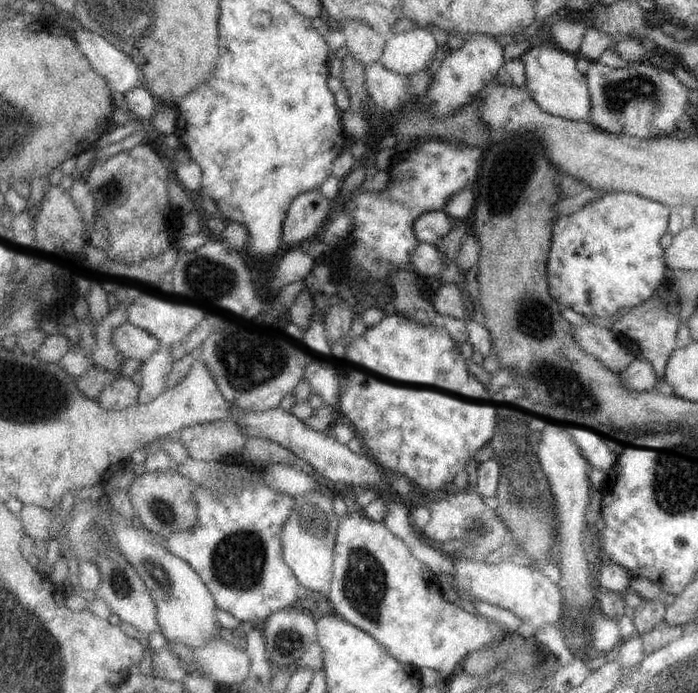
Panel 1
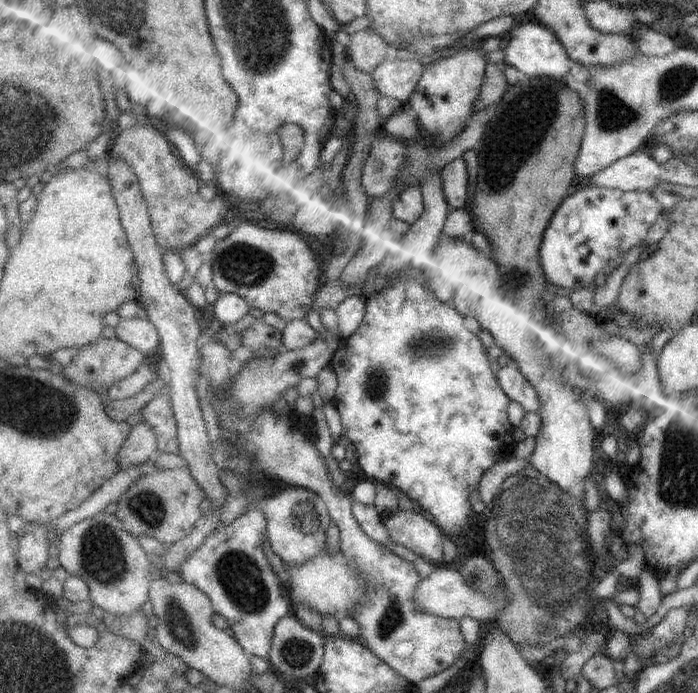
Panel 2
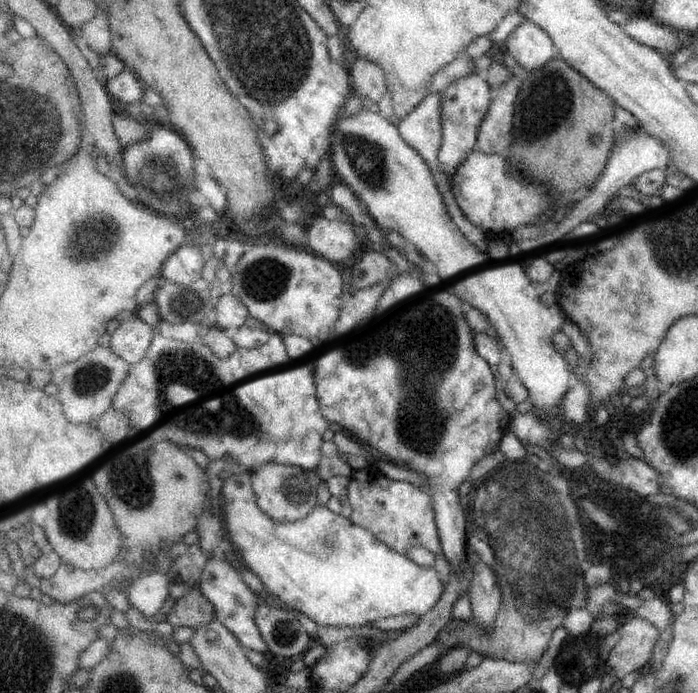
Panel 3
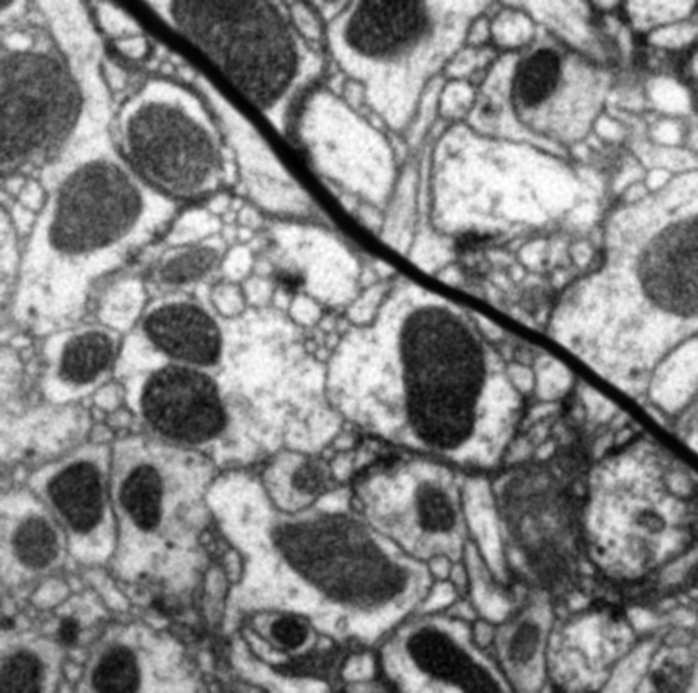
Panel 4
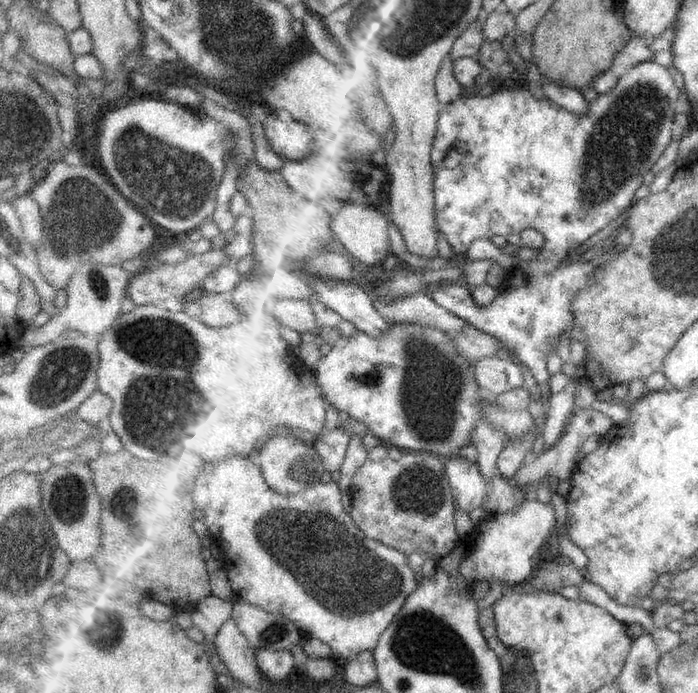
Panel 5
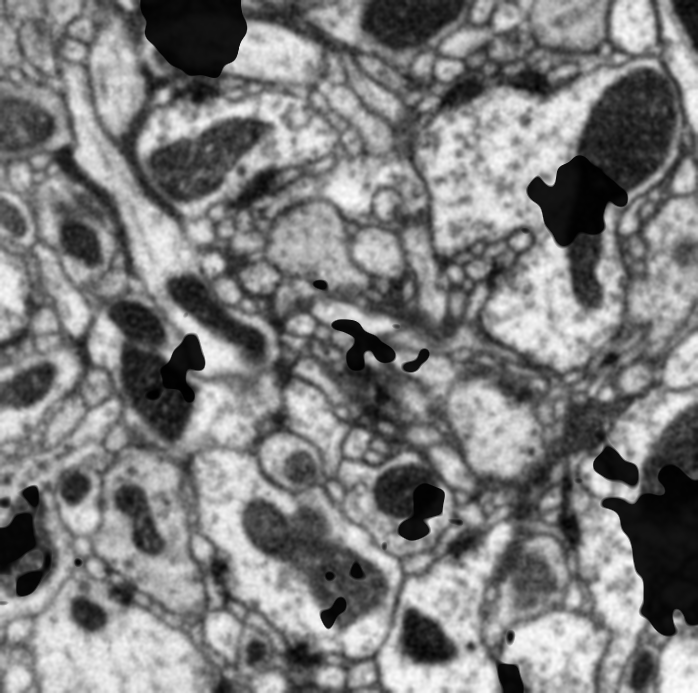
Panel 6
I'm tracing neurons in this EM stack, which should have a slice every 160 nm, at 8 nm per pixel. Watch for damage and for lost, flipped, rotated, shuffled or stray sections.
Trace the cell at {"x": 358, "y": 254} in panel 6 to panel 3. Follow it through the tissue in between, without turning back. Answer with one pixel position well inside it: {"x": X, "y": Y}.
{"x": 336, "y": 241}

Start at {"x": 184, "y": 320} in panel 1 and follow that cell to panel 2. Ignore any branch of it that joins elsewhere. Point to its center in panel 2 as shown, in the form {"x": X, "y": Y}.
{"x": 143, "y": 335}

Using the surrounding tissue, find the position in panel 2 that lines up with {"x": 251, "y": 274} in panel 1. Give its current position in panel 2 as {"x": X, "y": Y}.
{"x": 262, "y": 262}

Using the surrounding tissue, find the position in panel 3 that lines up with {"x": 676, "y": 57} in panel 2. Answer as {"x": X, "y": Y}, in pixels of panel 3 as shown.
{"x": 690, "y": 79}

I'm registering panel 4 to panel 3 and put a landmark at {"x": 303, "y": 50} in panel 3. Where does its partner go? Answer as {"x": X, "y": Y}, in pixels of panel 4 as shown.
{"x": 290, "y": 53}

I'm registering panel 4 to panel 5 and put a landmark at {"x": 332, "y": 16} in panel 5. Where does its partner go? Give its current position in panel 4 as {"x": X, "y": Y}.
{"x": 327, "y": 19}

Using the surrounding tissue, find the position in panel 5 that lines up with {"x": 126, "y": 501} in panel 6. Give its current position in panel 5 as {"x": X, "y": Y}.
{"x": 124, "y": 508}

